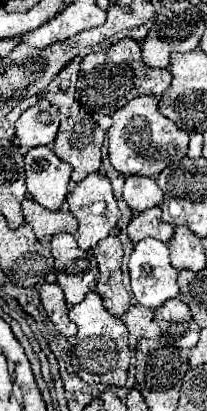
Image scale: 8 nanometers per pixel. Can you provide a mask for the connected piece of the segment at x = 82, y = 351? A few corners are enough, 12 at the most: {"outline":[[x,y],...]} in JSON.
{"outline":[[97,292],[71,308],[73,370],[125,386],[127,324]]}

